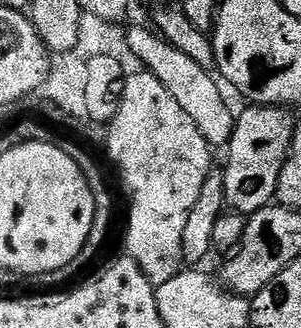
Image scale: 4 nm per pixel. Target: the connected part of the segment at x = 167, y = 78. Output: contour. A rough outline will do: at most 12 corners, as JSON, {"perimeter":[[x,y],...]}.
{"perimeter":[[143,24],[126,47],[169,88],[212,148],[237,114],[211,70]]}

